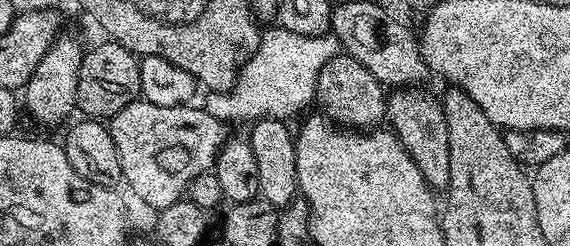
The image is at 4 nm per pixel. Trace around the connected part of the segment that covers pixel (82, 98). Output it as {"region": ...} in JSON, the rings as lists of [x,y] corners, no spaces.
{"region":[[[112,39],[86,52],[79,67],[77,109],[89,119],[108,119],[141,97],[141,62],[136,53]]]}

